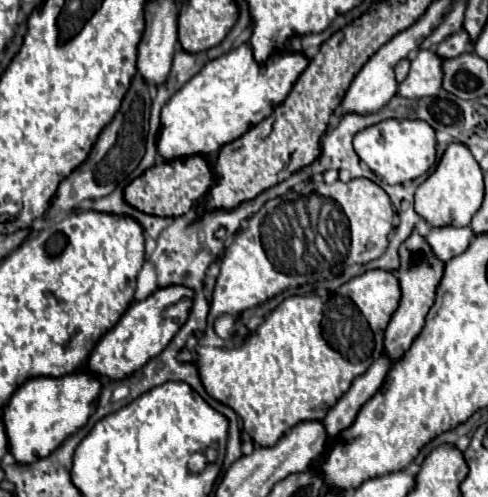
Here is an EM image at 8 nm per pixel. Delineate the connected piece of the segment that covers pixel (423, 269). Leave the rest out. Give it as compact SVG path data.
M414 230L402 242L402 246L398 248L398 254L400 254L400 268L396 272L398 272L398 282L402 288L402 300L386 328L386 338L384 338L384 352L392 358L392 362L402 358L402 354L410 348L412 340L422 330L424 318L436 300L436 288L444 276L444 262L436 258L428 240L424 236L420 236L418 230Z

